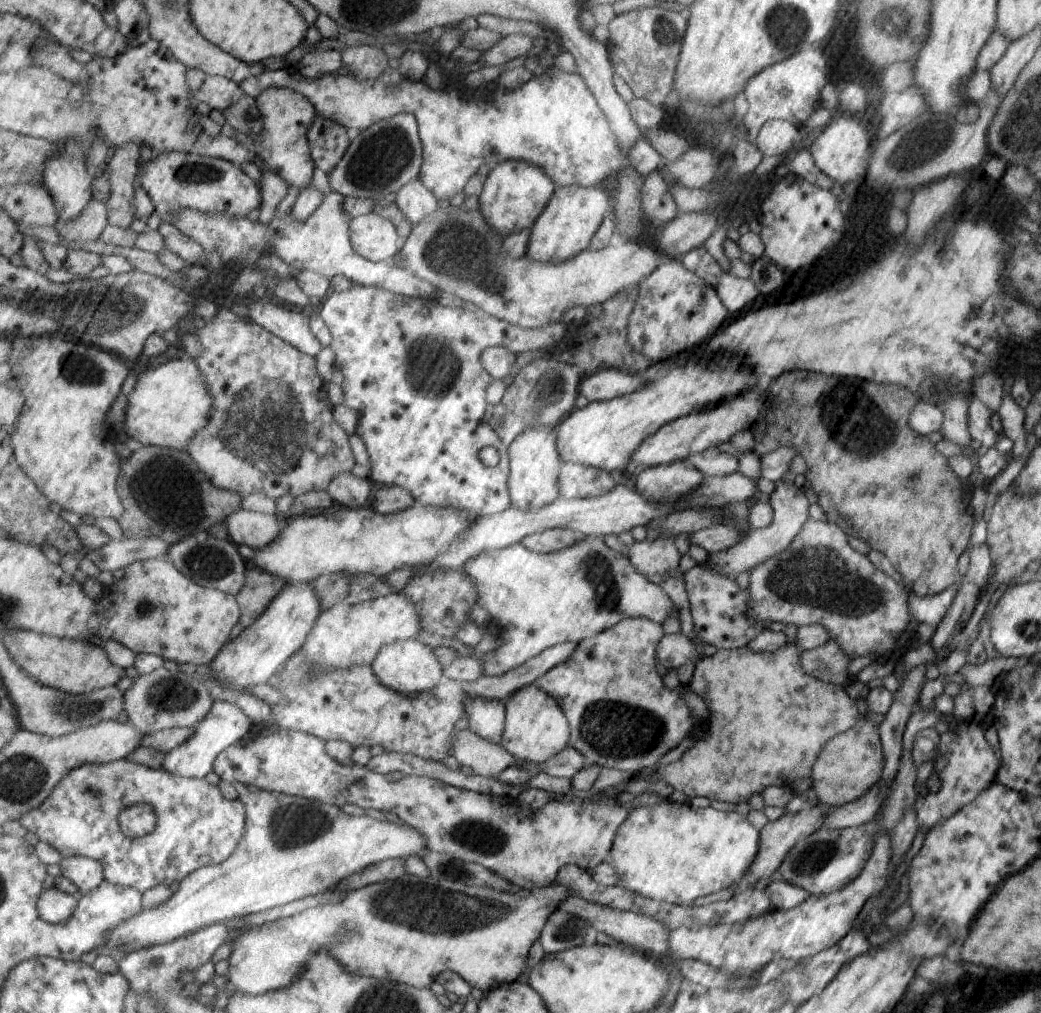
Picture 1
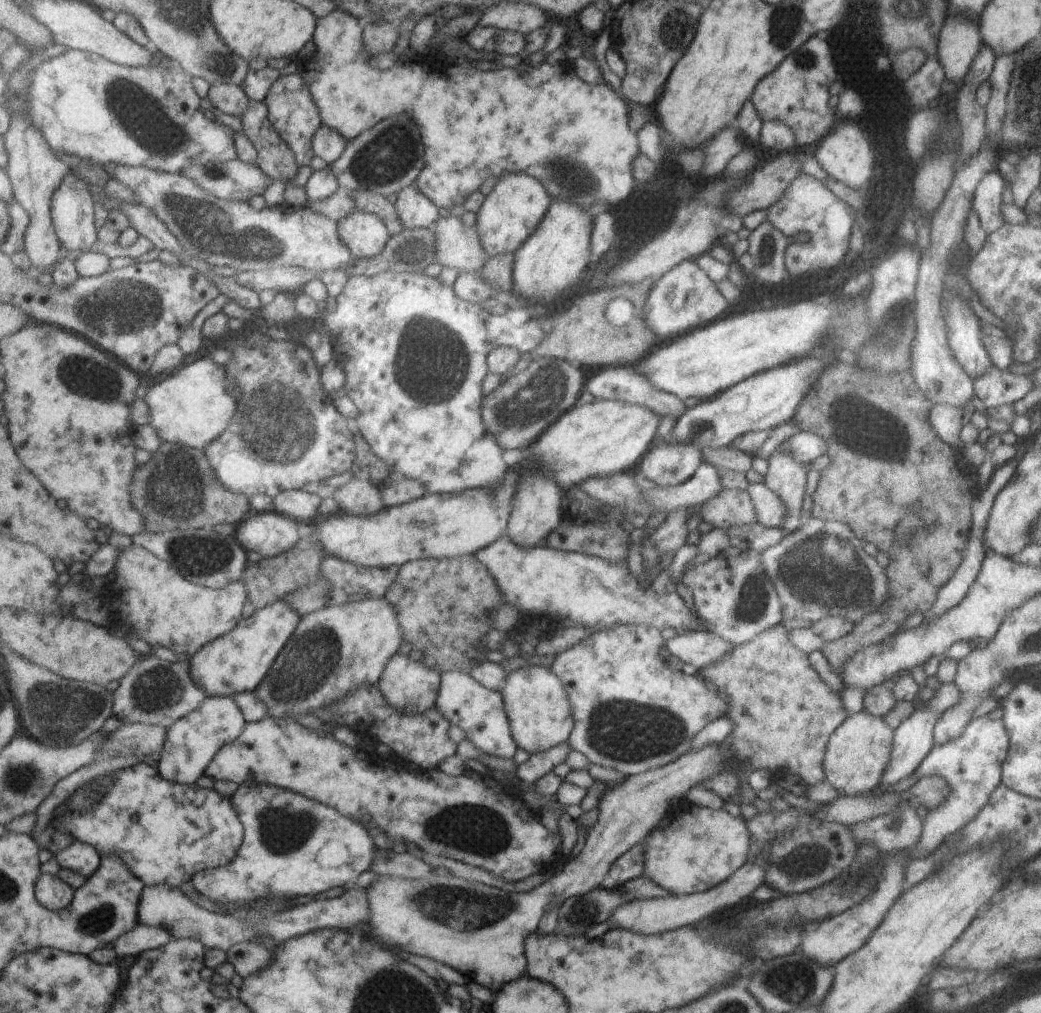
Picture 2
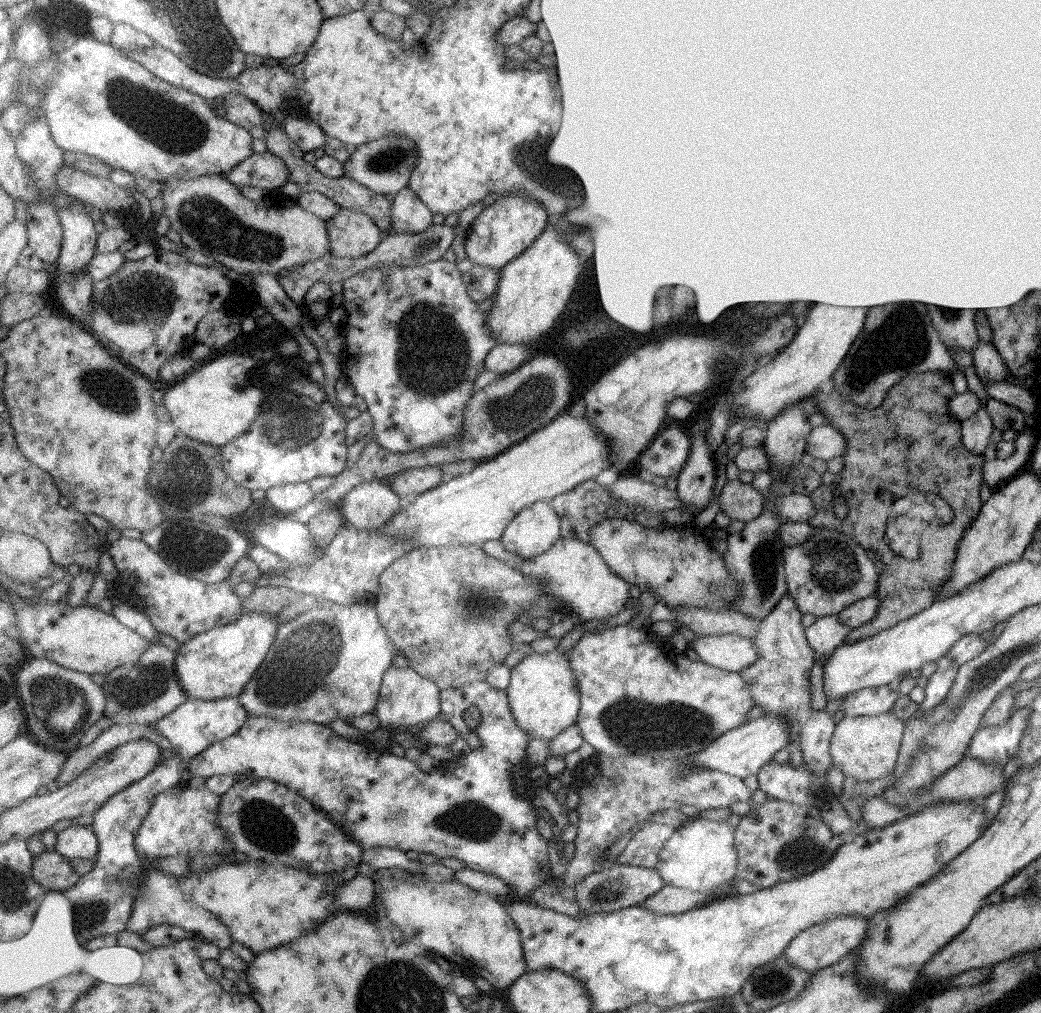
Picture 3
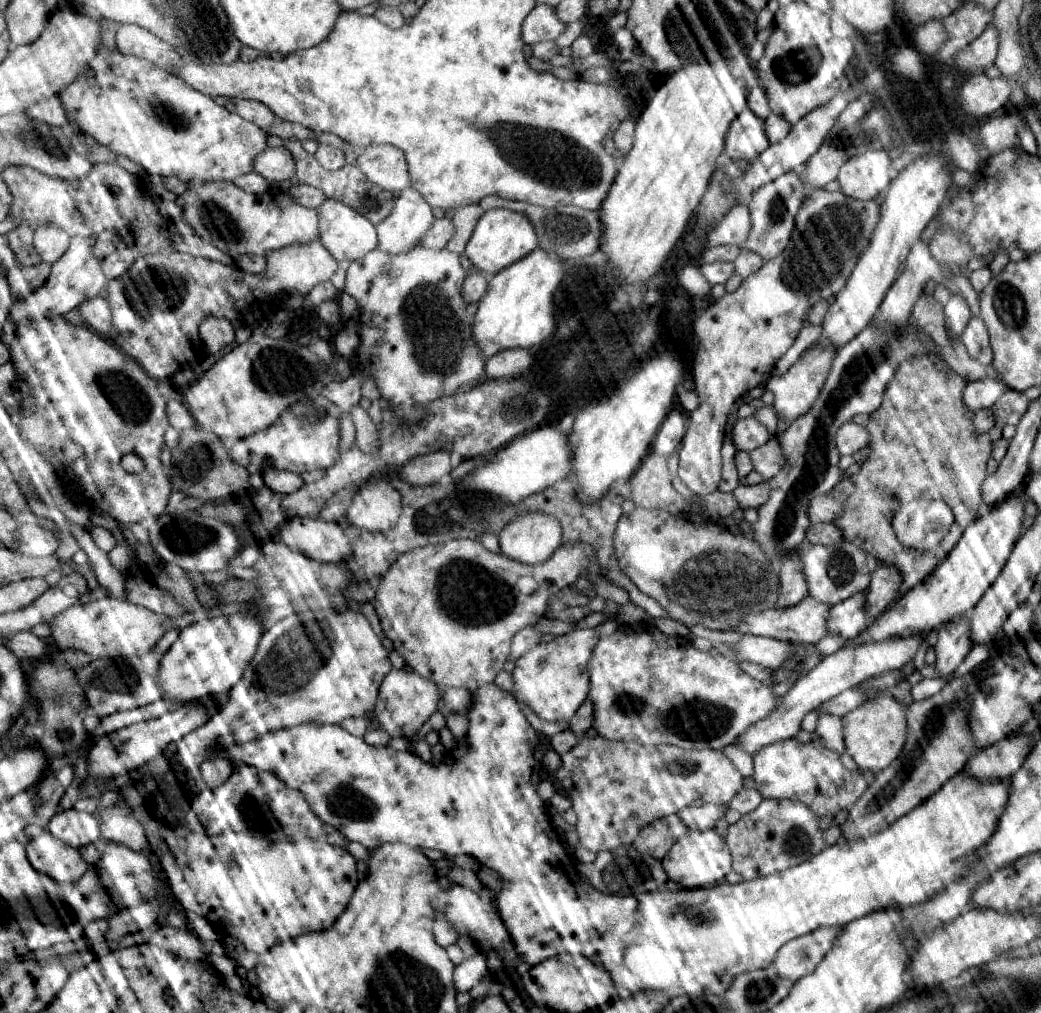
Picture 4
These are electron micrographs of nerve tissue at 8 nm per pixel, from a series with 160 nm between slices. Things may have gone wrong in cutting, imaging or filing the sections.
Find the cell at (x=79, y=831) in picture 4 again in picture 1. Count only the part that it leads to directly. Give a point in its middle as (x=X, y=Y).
(x=87, y=873)

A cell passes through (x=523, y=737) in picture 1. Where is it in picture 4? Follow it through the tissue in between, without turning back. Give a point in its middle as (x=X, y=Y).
(x=553, y=680)

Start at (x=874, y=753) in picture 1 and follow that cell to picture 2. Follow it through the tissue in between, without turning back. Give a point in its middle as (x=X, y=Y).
(x=858, y=753)

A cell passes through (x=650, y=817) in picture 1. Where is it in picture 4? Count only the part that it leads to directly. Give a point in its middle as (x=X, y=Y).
(x=702, y=859)

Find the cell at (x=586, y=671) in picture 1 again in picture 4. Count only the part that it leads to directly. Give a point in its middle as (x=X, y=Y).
(x=651, y=689)

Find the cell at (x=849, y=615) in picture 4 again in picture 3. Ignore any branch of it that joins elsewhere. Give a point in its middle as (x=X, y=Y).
(x=825, y=634)

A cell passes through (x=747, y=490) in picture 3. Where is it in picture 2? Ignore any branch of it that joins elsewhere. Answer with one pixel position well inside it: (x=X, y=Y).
(x=732, y=509)

